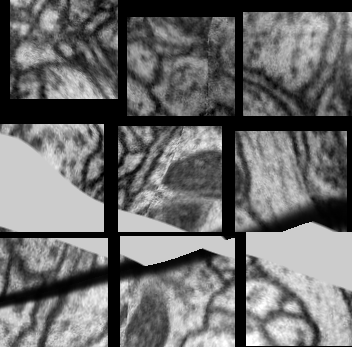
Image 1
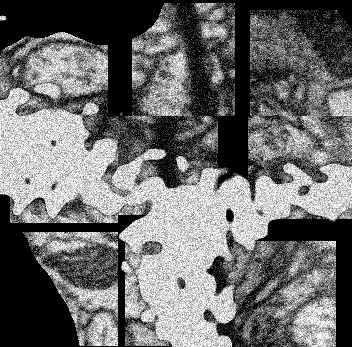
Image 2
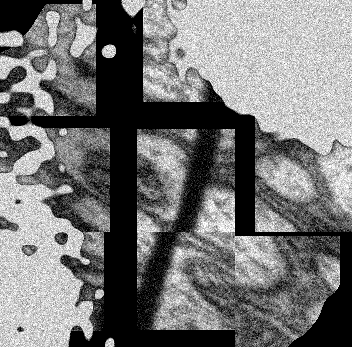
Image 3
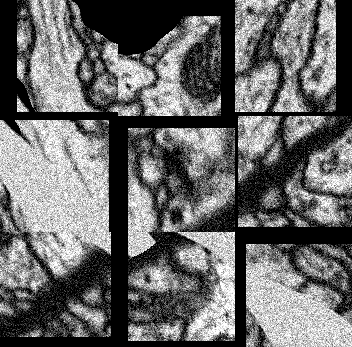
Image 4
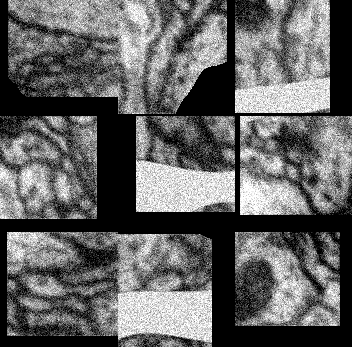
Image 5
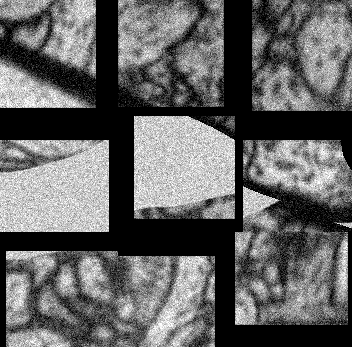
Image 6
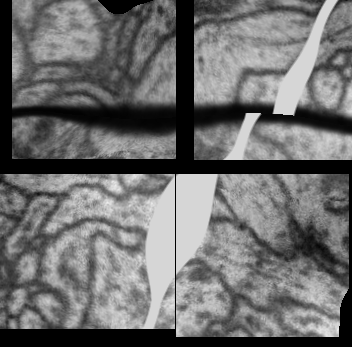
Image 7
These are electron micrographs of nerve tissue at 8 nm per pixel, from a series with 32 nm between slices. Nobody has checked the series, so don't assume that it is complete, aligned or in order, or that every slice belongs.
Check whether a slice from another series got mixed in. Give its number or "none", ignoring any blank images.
3

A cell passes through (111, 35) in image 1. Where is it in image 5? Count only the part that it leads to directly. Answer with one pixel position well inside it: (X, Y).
(18, 148)

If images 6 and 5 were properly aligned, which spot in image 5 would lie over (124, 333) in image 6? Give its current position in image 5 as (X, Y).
(117, 287)

